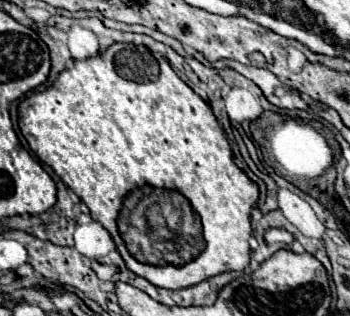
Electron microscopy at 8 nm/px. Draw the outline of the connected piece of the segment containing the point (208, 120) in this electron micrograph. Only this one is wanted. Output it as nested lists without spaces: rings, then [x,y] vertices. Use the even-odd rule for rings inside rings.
[[[112,44],[112,46],[110,46],[106,52],[102,52],[102,54],[96,54],[96,56],[86,58],[86,60],[74,60],[74,66],[72,66],[72,68],[66,66],[66,70],[62,70],[62,72],[58,74],[56,82],[54,82],[48,90],[44,90],[44,92],[34,92],[34,94],[26,96],[26,98],[20,102],[18,108],[20,108],[18,126],[20,126],[22,136],[24,136],[26,142],[28,142],[30,150],[38,156],[40,162],[48,164],[48,166],[60,176],[60,180],[62,180],[70,190],[74,190],[74,194],[90,208],[92,218],[94,218],[96,222],[100,222],[100,224],[110,232],[110,236],[112,236],[112,240],[114,240],[114,244],[116,244],[116,248],[118,248],[118,252],[120,252],[120,256],[122,256],[122,260],[124,260],[124,264],[128,266],[130,272],[134,272],[136,276],[146,278],[146,280],[148,280],[150,284],[154,284],[154,286],[168,288],[168,290],[180,290],[180,288],[194,286],[194,284],[198,284],[198,282],[202,282],[202,280],[208,280],[208,278],[212,278],[212,276],[216,276],[216,274],[222,274],[222,272],[228,272],[228,270],[244,270],[244,268],[248,266],[248,262],[250,262],[250,246],[248,246],[248,240],[250,240],[250,234],[252,234],[250,210],[254,208],[254,204],[256,204],[256,200],[258,200],[258,186],[234,164],[234,160],[232,160],[232,156],[230,156],[230,154],[232,154],[232,152],[230,152],[230,144],[228,144],[228,140],[226,140],[226,136],[224,136],[224,130],[220,128],[216,116],[212,114],[210,106],[208,106],[208,104],[206,104],[206,102],[204,102],[204,100],[202,100],[202,98],[200,98],[200,96],[198,96],[198,94],[170,68],[170,64],[168,64],[166,58],[162,58],[162,56],[160,56],[160,58],[154,58],[154,56],[150,54],[150,50],[144,48],[144,46],[138,48],[138,46],[134,46],[134,44]],[[144,184],[158,186],[158,188],[172,188],[172,190],[182,192],[182,194],[192,202],[194,210],[200,214],[202,226],[204,226],[206,250],[204,250],[196,260],[192,260],[190,264],[180,266],[180,268],[176,268],[176,266],[158,268],[158,266],[150,266],[150,264],[140,264],[140,262],[136,262],[136,260],[130,256],[130,252],[126,250],[126,246],[124,246],[124,242],[122,242],[122,238],[120,238],[120,234],[118,234],[118,228],[116,228],[116,218],[118,218],[118,212],[120,212],[120,206],[122,206],[124,196],[126,196],[130,190],[134,190],[134,188],[138,188],[138,186],[144,186]]]

